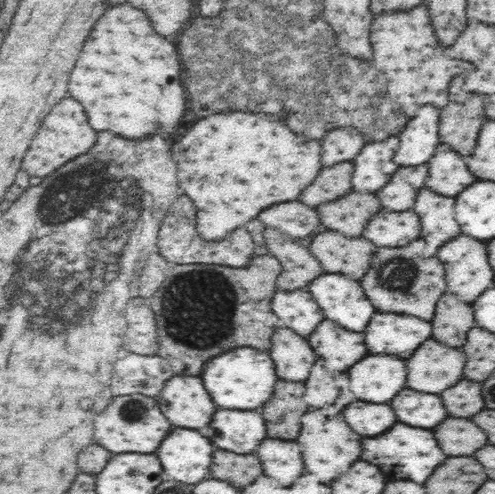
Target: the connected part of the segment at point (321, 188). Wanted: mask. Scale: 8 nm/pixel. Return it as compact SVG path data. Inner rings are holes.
M342 162L332 168L324 168L318 178L300 194L300 202L306 206L320 206L324 202L346 196L352 190L352 162Z

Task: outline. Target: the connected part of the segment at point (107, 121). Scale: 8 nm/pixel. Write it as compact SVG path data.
M120 4L96 22L70 72L68 90L86 108L94 130L110 130L128 140L144 140L156 134L176 134L176 126L186 112L180 76L182 66L176 46L154 32L144 10Z

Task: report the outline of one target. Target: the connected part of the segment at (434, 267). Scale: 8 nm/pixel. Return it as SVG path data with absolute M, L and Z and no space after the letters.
M378 248L376 258L368 270L368 274L360 280L366 296L380 312L394 312L394 314L412 314L430 320L434 314L434 304L440 294L446 290L444 284L444 270L438 258L412 258L412 260L398 260L396 248Z

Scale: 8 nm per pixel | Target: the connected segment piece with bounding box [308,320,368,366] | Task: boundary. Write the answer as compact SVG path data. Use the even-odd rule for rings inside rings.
M324 320L314 334L308 336L308 342L314 346L316 354L322 358L346 358L350 366L368 356L364 334L356 334L350 330L342 330L340 326L334 326L334 322ZM360 354L360 356L358 356Z

